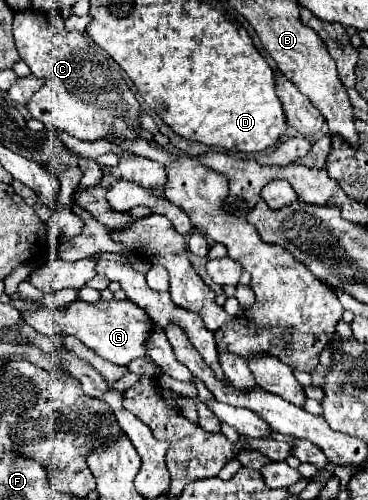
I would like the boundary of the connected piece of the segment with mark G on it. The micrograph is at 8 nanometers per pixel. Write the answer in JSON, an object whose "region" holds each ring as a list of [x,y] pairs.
{"region":[[[75,300],[73,304],[69,304],[69,308],[37,308],[21,312],[21,320],[25,320],[25,324],[29,324],[35,332],[43,336],[75,336],[97,356],[119,366],[147,356],[145,342],[151,334],[149,316],[131,300],[99,300],[93,304]]]}

